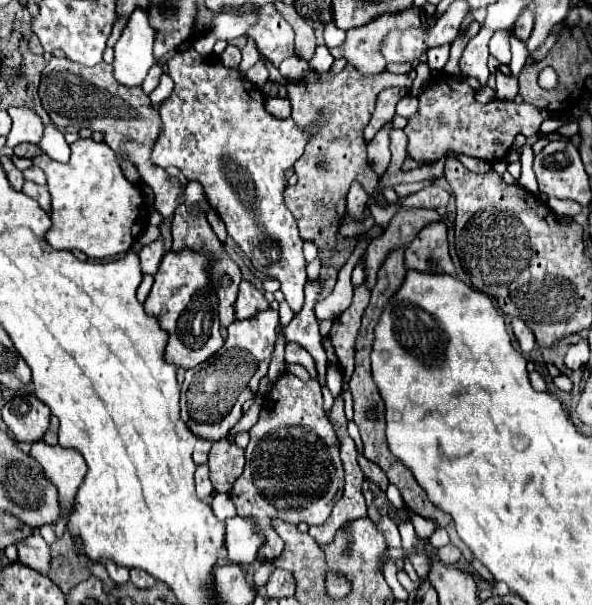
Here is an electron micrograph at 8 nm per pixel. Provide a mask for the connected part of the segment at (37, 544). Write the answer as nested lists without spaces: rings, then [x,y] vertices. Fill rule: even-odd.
[[[35,532],[29,538],[17,542],[17,550],[19,550],[19,562],[45,574],[49,568],[49,546],[45,544],[45,540]]]

